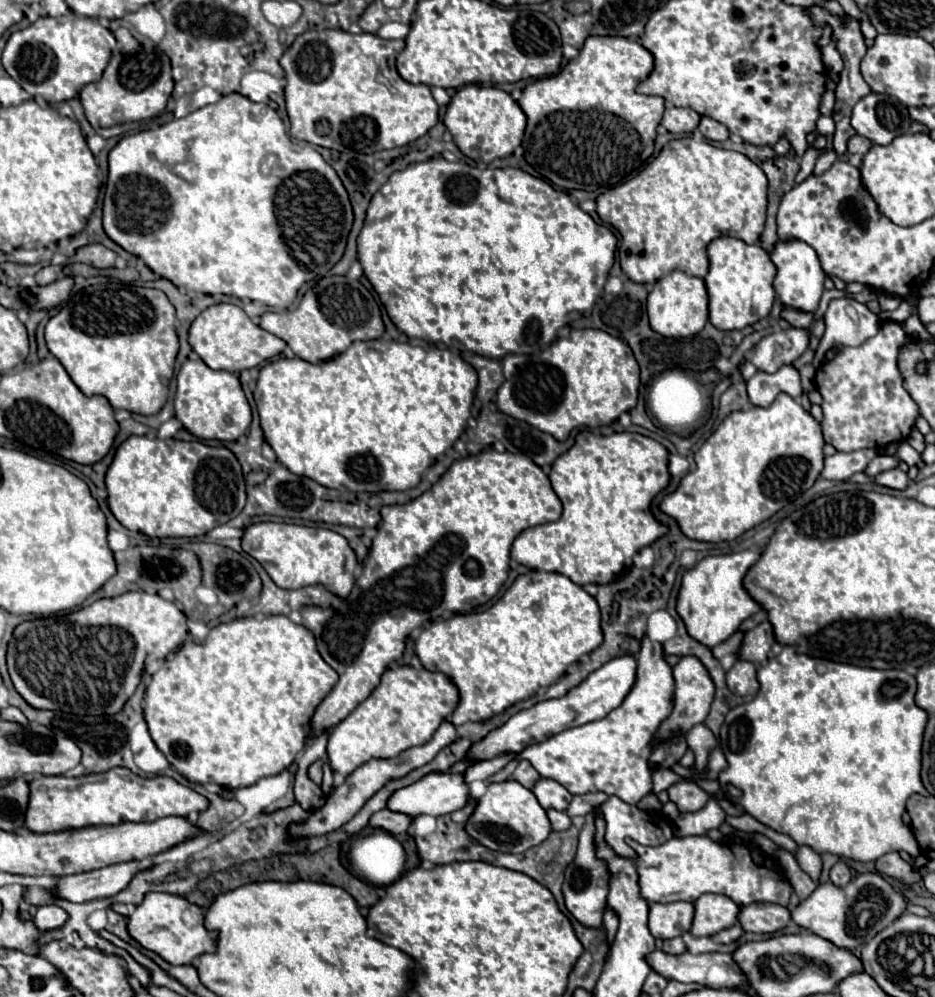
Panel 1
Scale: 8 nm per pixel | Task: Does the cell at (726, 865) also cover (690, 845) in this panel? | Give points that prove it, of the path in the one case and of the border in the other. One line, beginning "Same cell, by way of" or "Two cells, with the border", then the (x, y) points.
Same cell, by way of (711, 852)

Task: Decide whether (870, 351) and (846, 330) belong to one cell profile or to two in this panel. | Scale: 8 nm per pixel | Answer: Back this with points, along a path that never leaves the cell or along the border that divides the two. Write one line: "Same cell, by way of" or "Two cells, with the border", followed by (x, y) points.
Two cells, with the border (816, 369), (819, 369), (821, 364), (824, 364), (827, 360), (832, 360), (840, 349), (863, 345), (869, 338), (876, 336), (882, 322)

